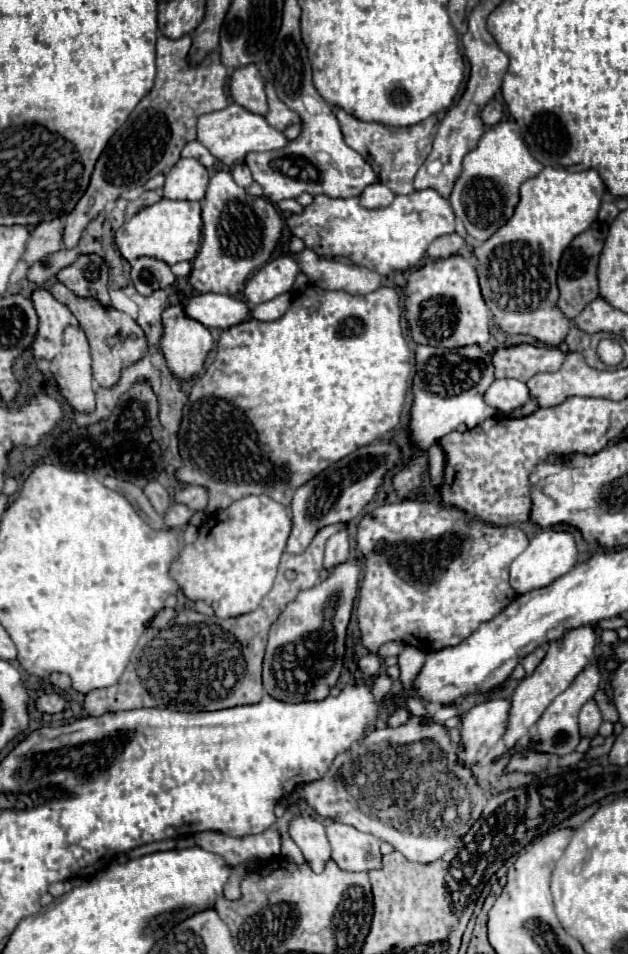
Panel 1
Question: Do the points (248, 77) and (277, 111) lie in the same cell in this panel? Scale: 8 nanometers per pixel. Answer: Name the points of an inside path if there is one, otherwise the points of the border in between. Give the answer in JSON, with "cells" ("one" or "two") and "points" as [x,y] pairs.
{"cells":"two","points":[[264,116],[268,112],[265,82]]}

